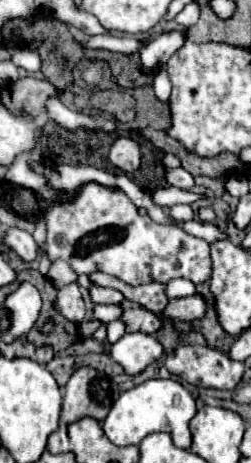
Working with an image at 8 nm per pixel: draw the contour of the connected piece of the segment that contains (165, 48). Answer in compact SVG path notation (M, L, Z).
M163 32L155 42L147 44L139 56L141 56L141 66L149 72L155 72L159 68L163 68L167 64L167 60L179 50L179 46L183 44L185 36L183 32Z

